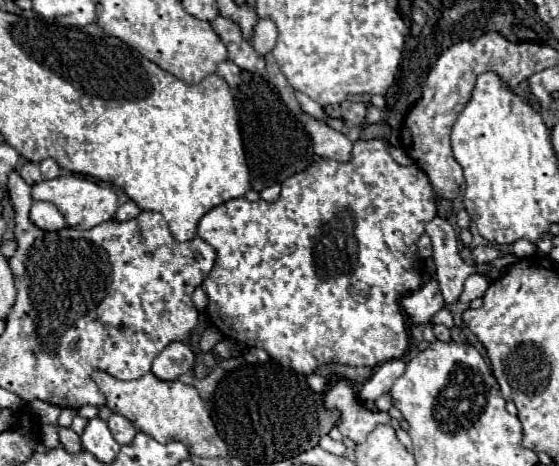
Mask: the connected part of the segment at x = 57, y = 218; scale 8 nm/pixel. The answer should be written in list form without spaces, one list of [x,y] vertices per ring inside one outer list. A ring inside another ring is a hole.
[[[33,203],[29,219],[43,231],[59,231],[65,227],[63,215],[51,203]]]

